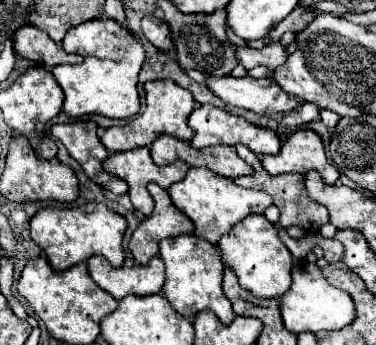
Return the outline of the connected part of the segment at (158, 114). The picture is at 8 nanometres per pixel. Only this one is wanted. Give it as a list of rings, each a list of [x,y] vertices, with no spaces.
[[[169,79],[167,81],[149,81],[149,83],[145,83],[145,91],[147,91],[147,107],[141,115],[137,115],[133,121],[125,123],[125,125],[109,127],[101,133],[101,143],[105,145],[105,149],[109,153],[147,147],[159,135],[171,135],[171,137],[177,137],[181,141],[191,141],[193,129],[187,125],[187,119],[189,119],[191,111],[195,109],[193,95],[187,89],[179,87],[177,83],[173,83]]]

